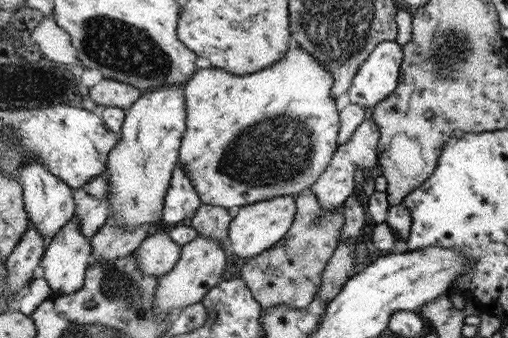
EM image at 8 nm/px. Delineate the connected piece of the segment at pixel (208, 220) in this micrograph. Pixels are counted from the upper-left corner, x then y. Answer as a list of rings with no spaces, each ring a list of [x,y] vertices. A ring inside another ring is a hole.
[[[202,203],[195,214],[191,219],[191,227],[198,232],[198,235],[217,239],[221,245],[228,249],[229,223],[232,222],[231,215],[227,213],[227,208]]]

